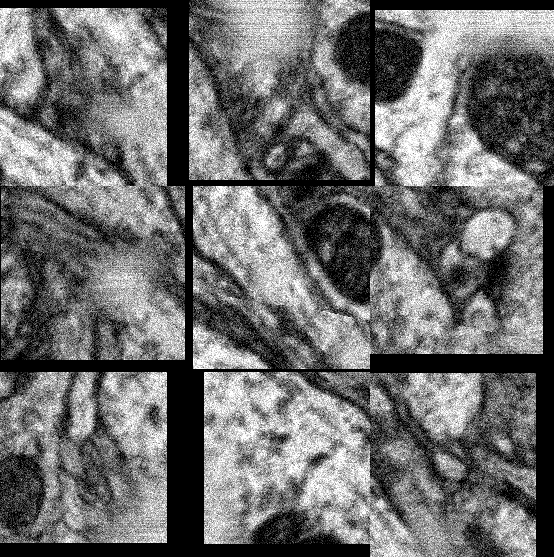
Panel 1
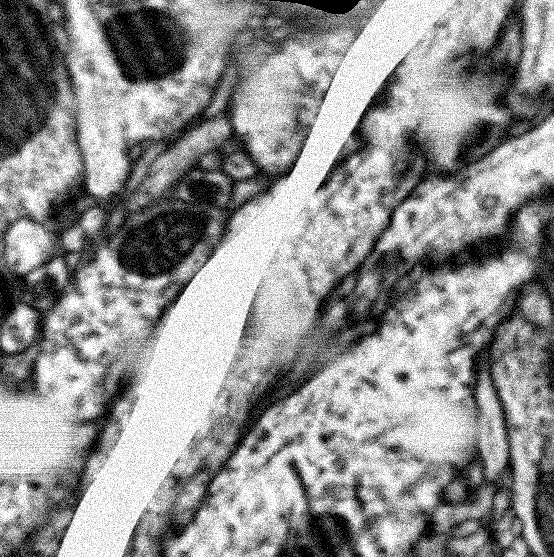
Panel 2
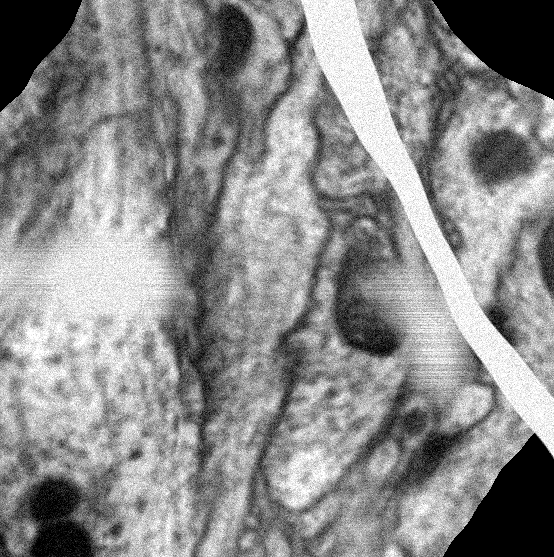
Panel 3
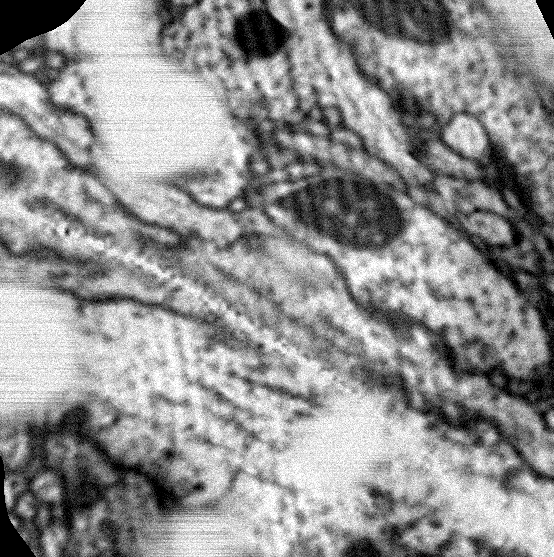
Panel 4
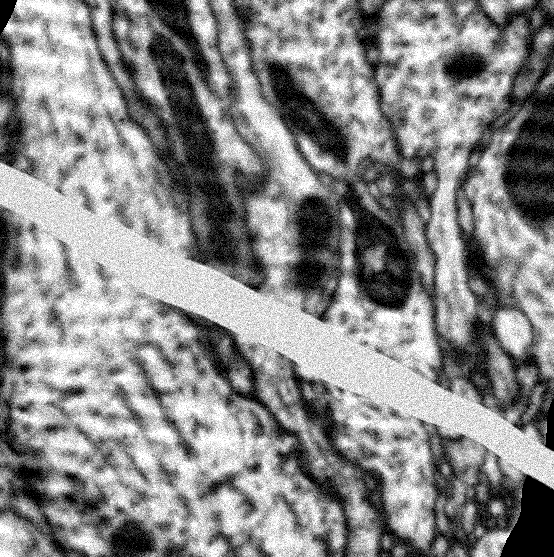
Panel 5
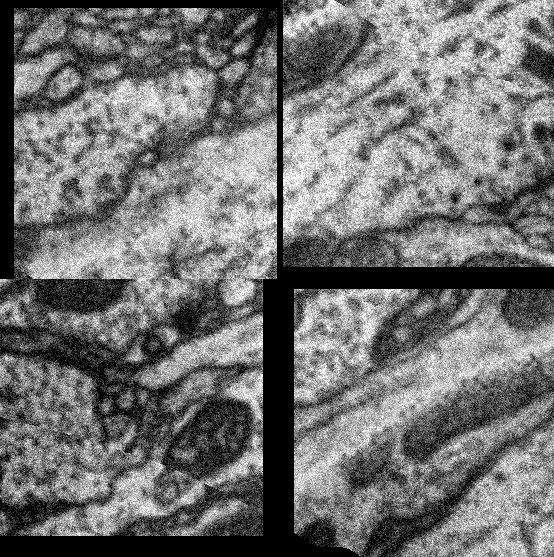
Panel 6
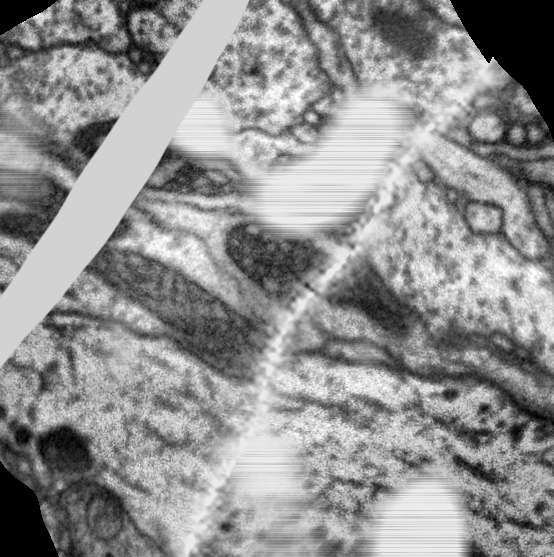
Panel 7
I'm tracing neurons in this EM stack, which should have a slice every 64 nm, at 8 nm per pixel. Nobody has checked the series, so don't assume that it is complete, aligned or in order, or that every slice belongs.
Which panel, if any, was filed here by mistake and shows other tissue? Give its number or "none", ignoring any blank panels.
none

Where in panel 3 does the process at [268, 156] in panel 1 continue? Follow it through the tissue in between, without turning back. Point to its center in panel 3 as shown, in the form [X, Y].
[363, 206]

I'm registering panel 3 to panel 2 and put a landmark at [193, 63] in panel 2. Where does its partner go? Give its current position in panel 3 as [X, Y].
[460, 148]

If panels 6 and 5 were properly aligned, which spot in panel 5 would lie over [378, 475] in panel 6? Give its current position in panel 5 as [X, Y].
[146, 5]

